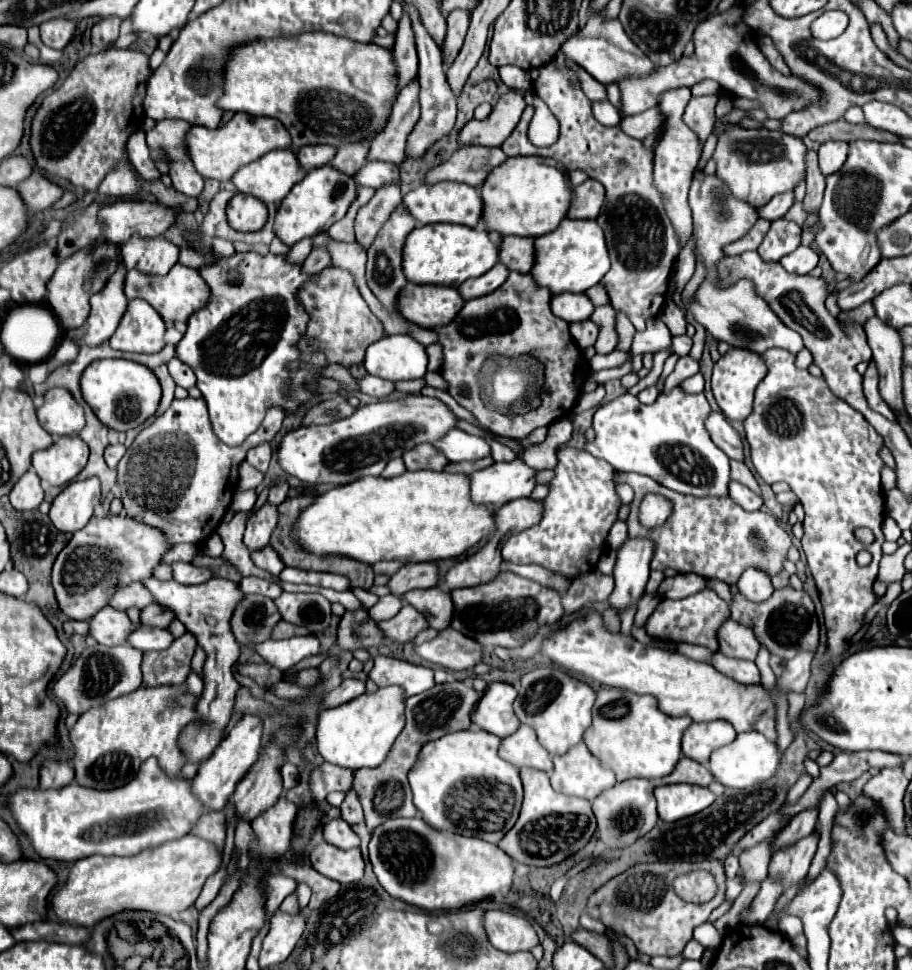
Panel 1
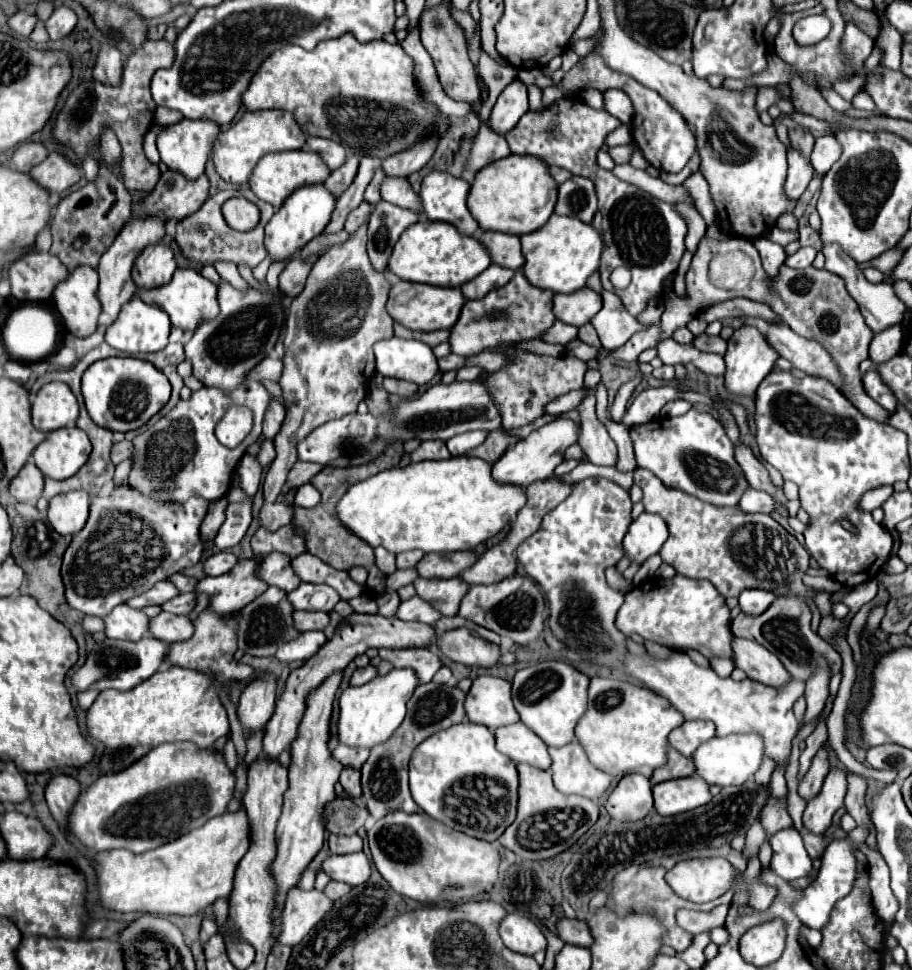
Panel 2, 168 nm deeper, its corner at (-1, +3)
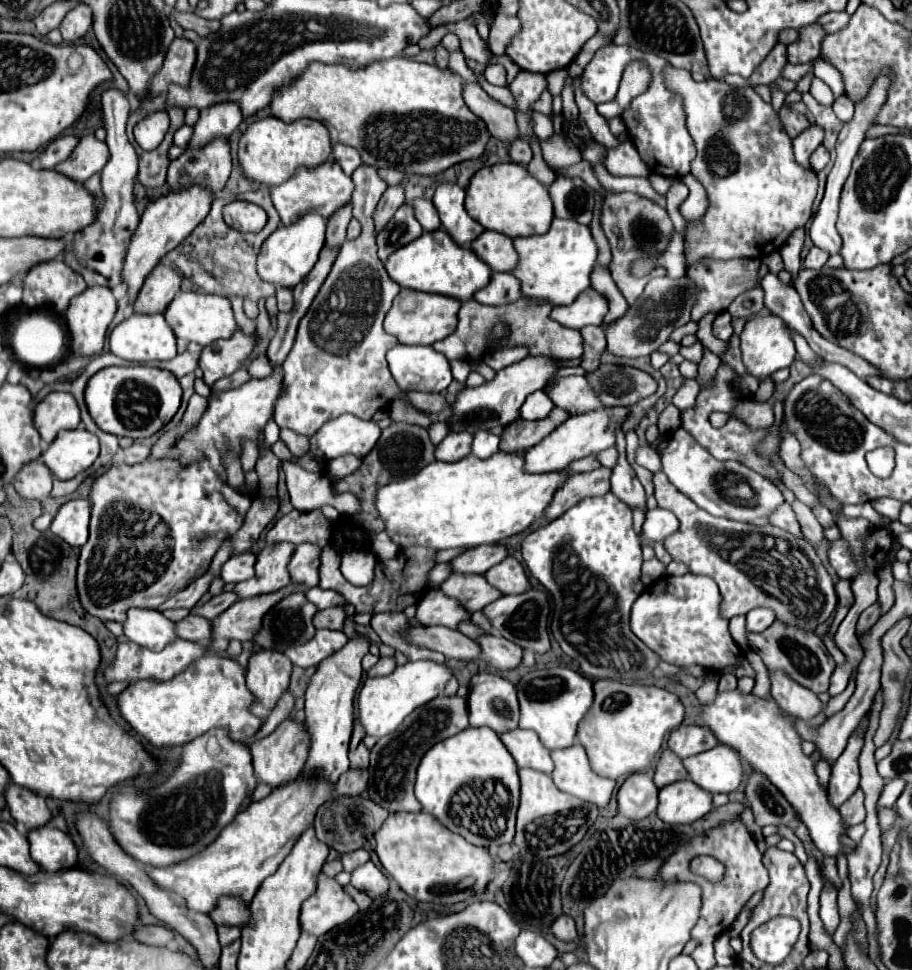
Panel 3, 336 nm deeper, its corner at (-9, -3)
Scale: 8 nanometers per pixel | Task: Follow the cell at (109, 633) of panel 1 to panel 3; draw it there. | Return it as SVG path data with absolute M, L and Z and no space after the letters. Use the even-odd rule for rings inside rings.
M129 609L127 611L127 621L123 623L123 635L131 643L137 643L137 645L147 647L151 651L161 651L167 643L171 643L173 639L177 639L177 635L175 635L175 623L169 621L169 619L165 619L155 609Z

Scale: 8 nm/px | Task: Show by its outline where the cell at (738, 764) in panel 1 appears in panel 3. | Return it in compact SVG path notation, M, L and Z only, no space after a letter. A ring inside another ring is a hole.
M717 745L705 753L683 759L689 779L709 793L731 793L745 779L739 753L727 745Z

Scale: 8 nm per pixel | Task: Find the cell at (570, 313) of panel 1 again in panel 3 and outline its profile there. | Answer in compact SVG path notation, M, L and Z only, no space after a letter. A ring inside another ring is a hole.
M587 289L571 305L555 305L551 319L571 329L583 329L587 325L601 325L605 313L607 299L595 289Z

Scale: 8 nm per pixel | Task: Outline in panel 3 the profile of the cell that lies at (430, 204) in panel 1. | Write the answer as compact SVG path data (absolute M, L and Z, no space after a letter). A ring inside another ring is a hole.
M453 183L437 185L433 195L433 205L441 217L441 227L447 229L447 233L453 237L457 245L469 247L475 241L475 237L479 237L485 229L469 217L463 201L465 189Z

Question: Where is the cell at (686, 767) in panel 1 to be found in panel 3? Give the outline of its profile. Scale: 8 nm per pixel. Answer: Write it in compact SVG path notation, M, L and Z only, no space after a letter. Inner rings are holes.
M665 749L659 757L659 763L657 763L655 785L661 789L669 783L675 783L675 781L681 781L681 779L687 779L687 777L689 777L689 773L683 767L683 761L675 753L671 753L671 749Z

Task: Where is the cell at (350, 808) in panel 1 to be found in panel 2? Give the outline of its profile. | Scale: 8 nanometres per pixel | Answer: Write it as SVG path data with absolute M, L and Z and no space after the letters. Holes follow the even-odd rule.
M345 767L341 771L341 777L339 777L343 789L351 797L359 797L361 795L361 781L359 779L361 779L361 773L359 773L359 769L353 769L353 767Z

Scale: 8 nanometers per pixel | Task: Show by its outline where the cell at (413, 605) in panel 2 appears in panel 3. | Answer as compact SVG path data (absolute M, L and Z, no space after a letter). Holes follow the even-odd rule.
M427 591L417 601L417 613L415 619L421 625L443 625L457 629L457 623L463 619L469 619L467 611L451 597L445 597L441 591Z

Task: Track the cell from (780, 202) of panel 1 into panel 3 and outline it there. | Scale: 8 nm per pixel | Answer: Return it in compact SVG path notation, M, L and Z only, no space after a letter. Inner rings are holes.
M809 125L799 137L793 139L793 155L795 155L795 161L801 167L811 169L811 165L809 165L811 153L821 145L821 141L823 141L823 129L817 127L817 125Z

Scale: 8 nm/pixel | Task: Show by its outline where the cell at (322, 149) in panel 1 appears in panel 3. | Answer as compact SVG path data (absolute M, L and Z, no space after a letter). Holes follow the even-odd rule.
M341 143L333 145L333 159L341 165L341 169L347 175L351 175L361 165L361 157L359 157L357 149L353 149L349 145L341 145Z

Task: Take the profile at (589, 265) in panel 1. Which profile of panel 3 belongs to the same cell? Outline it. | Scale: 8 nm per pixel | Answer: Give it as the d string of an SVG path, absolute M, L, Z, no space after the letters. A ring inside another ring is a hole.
M553 219L551 229L545 235L513 239L519 253L519 265L513 275L521 281L525 297L545 299L553 305L571 305L579 293L591 287L591 273L597 261L597 243L591 229L571 219Z

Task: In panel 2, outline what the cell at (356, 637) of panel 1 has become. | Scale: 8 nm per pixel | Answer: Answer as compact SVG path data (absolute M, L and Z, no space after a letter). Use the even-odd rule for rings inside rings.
M353 613L351 617L347 617L341 625L339 625L339 637L341 639L329 639L309 661L305 661L301 667L297 667L295 671L291 671L287 683L285 683L285 691L281 695L281 699L277 701L277 709L273 713L273 717L267 723L267 731L263 737L263 753L269 757L279 757L279 753L283 749L289 749L295 735L297 735L297 727L299 721L303 717L305 711L305 699L307 693L311 689L315 689L315 685L319 685L323 679L327 679L327 675L331 675L333 671L345 669L353 657L365 653L369 647L381 649L403 649L403 647L429 647L433 643L433 637L437 637L437 631L431 625L425 623L417 623L417 621L401 621L397 617L381 617L381 615L359 615Z

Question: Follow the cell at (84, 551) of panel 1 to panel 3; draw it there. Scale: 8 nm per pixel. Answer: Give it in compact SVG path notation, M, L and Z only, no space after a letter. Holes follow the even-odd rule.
M161 459L161 461L143 461L137 465L125 465L125 463L115 463L109 471L105 471L99 479L95 479L93 489L91 489L91 527L89 527L89 541L81 547L79 553L79 567L77 567L77 593L79 593L79 601L83 605L83 609L89 615L99 617L101 621L117 621L117 623L125 623L125 613L129 607L143 607L143 609L157 609L157 605L161 605L163 601L167 601L173 593L185 589L191 581L195 581L195 577L207 573L211 559L215 555L215 551L219 549L219 545L227 539L227 535L237 533L237 529L243 525L243 517L237 515L237 511L225 503L225 499L219 493L221 481L219 477L209 469L207 461L199 463L199 465L191 465L187 469L181 469L173 459Z

